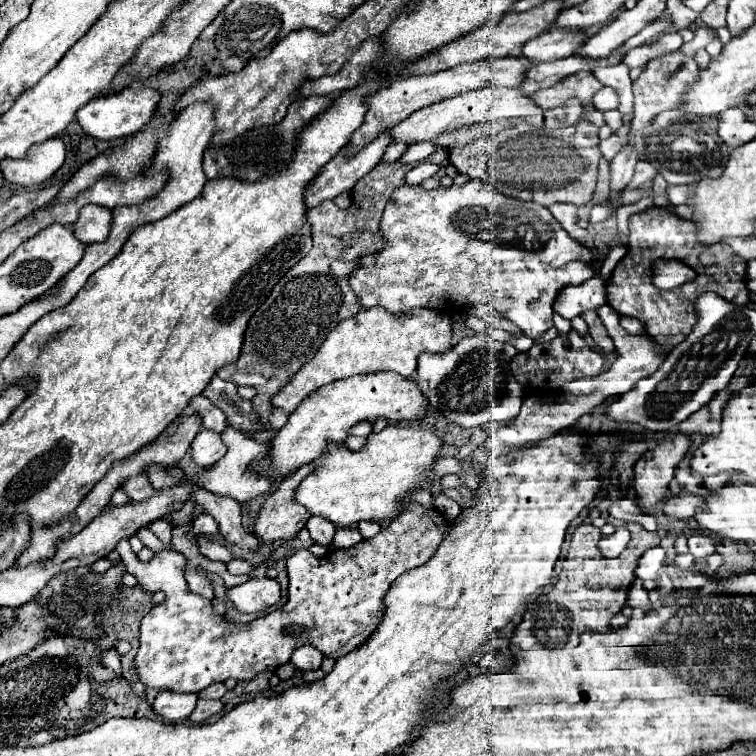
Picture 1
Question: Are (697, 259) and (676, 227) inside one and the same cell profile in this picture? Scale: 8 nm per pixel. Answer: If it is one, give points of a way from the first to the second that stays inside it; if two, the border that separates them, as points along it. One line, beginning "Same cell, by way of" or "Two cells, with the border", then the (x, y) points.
Same cell, by way of (680, 250), (674, 237)

